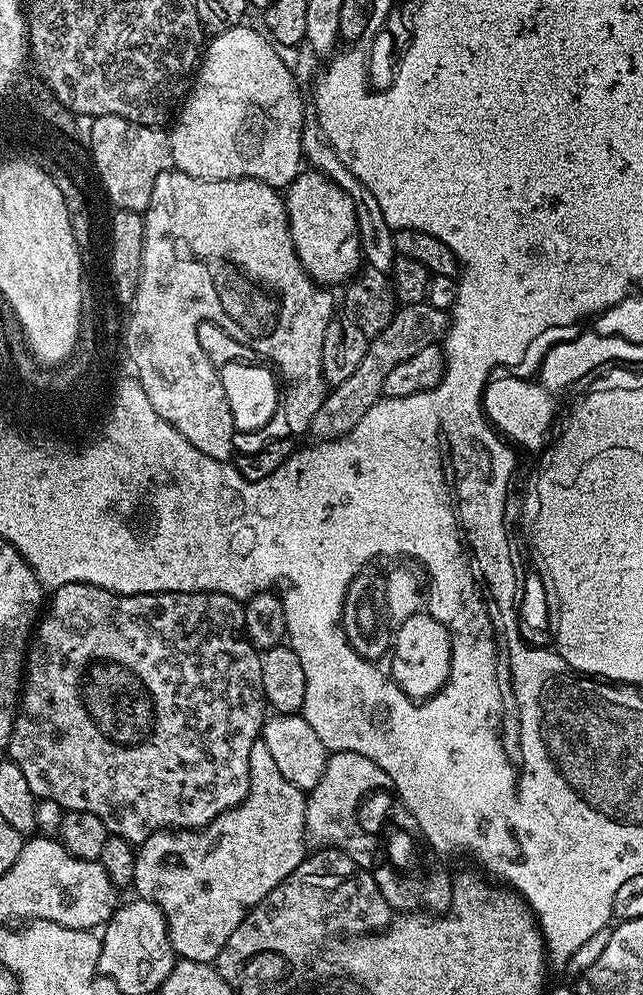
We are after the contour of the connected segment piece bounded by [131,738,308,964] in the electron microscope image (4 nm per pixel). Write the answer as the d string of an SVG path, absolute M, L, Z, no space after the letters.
M254 742L248 759L248 793L237 808L223 812L205 828L196 830L165 830L150 834L135 849L134 878L131 887L141 900L149 900L161 910L168 923L168 940L177 957L203 964L212 964L230 934L238 930L242 918L274 886L278 886L306 858L306 799L305 789L286 782L282 770L274 762L266 742Z

